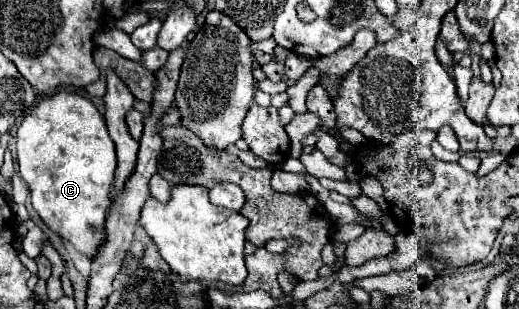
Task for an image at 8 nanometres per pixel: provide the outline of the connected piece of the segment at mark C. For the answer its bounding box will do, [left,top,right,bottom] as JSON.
[18,93,116,259]

